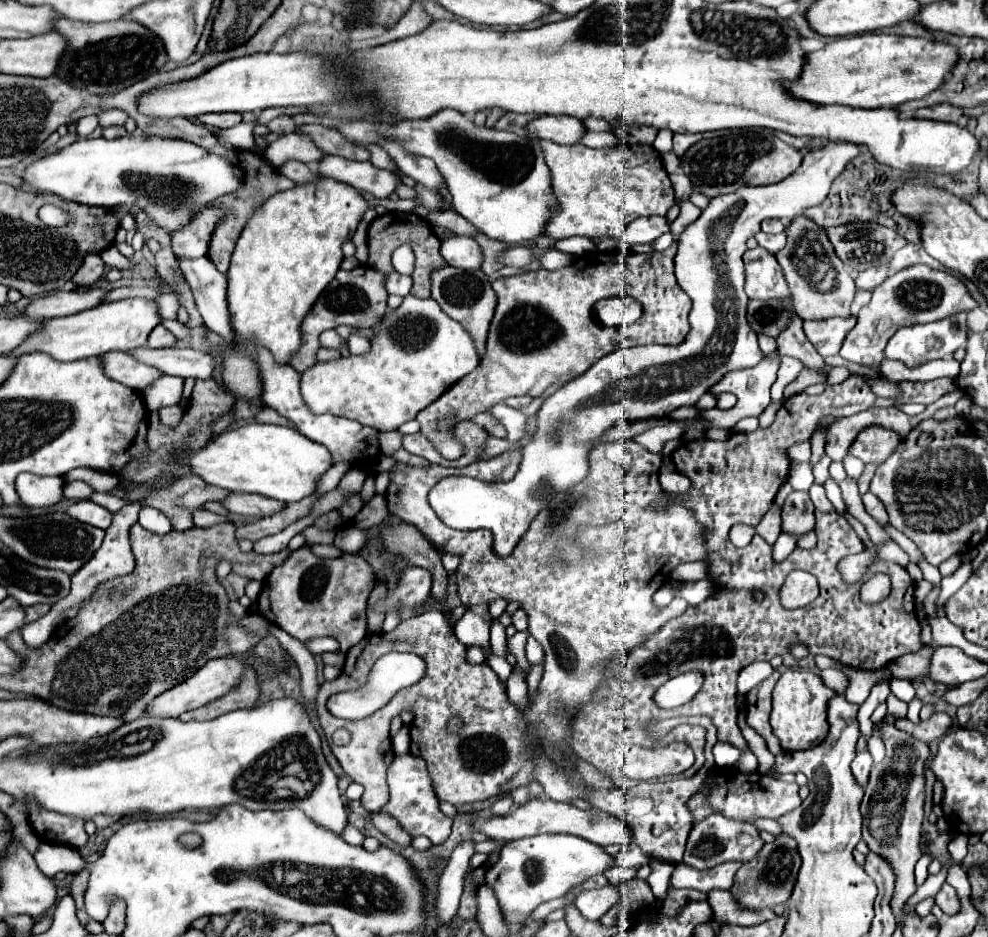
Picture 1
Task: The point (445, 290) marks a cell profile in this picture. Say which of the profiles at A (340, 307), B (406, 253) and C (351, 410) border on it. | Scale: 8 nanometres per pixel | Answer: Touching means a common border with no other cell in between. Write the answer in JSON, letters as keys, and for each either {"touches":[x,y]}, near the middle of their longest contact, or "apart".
{"A":"apart","B":"apart","C":{"touches":[457,321]}}

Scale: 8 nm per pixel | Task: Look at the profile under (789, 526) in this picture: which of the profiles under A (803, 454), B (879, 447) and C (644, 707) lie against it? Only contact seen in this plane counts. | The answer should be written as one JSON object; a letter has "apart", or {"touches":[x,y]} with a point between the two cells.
{"A":"apart","B":"apart","C":{"touches":[813,509]}}

